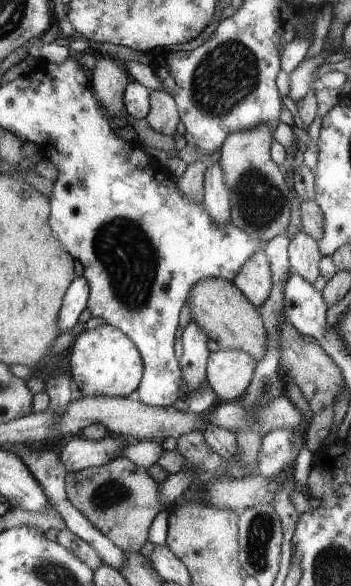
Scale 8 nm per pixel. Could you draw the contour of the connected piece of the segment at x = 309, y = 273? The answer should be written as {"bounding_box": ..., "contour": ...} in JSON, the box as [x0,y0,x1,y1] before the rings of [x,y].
{"bounding_box":[288,230,323,285],"contour":[[[303,230],[299,231],[289,242],[288,256],[292,271],[313,285],[321,275],[319,261],[323,259],[315,238]]]}

